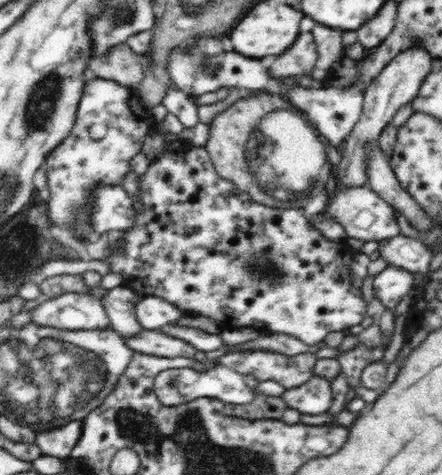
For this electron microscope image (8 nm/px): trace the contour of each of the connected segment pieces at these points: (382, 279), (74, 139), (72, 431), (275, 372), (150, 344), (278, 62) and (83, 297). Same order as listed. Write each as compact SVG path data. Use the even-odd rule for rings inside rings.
M389 264L372 280L374 297L378 298L386 309L393 312L402 297L410 290L415 290L417 279L416 274Z
M96 78L85 82L82 92L76 122L68 138L64 138L62 144L58 144L48 156L46 156L46 175L48 186L45 192L47 203L47 215L52 225L65 226L70 229L72 236L78 240L89 238L93 240L92 225L88 219L88 208L94 208L94 195L92 190L97 185L120 187L125 176L131 172L130 160L142 150L142 144L147 136L151 136L150 130L155 126L155 118L150 115L150 110L144 108L136 93L130 87L124 87L112 80Z
M70 421L49 431L37 432L36 436L36 444L44 455L68 458L82 436L82 421Z
M236 351L229 352L221 356L213 364L222 365L228 368L233 368L240 374L252 374L256 380L264 382L264 380L274 380L290 390L296 386L306 384L314 375L314 364L319 358L314 353L300 353L295 356L287 356L274 351Z
M168 329L163 330L142 330L136 336L122 336L126 345L135 352L151 354L152 356L163 356L174 358L182 356L194 359L197 348L188 344L188 341L174 338L167 335Z
M304 32L296 38L280 57L274 58L270 66L270 77L282 79L284 77L298 77L312 74L318 60L317 47L310 32Z
M66 292L58 298L44 298L33 308L31 322L64 330L104 330L111 327L102 301L81 292Z

